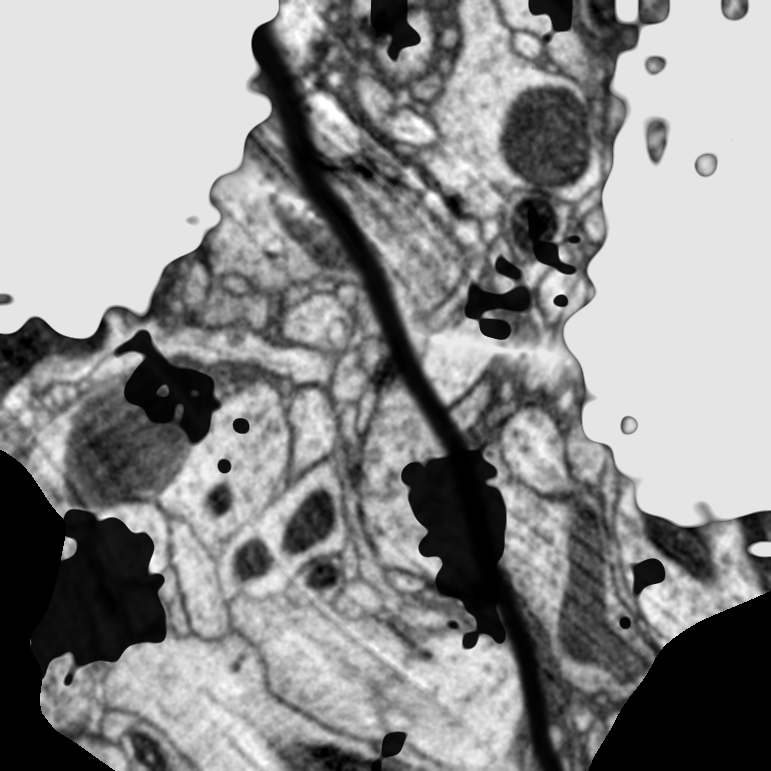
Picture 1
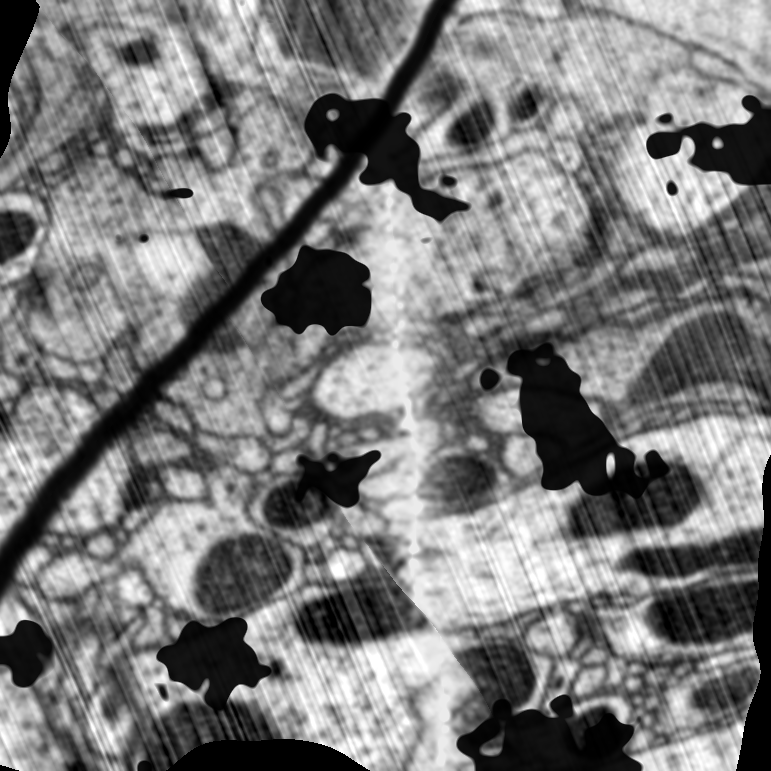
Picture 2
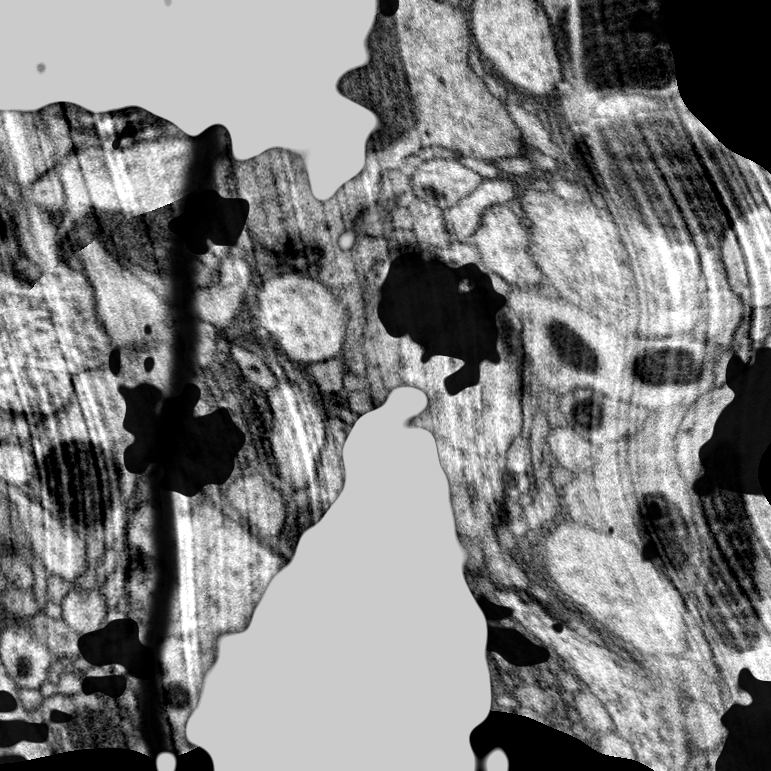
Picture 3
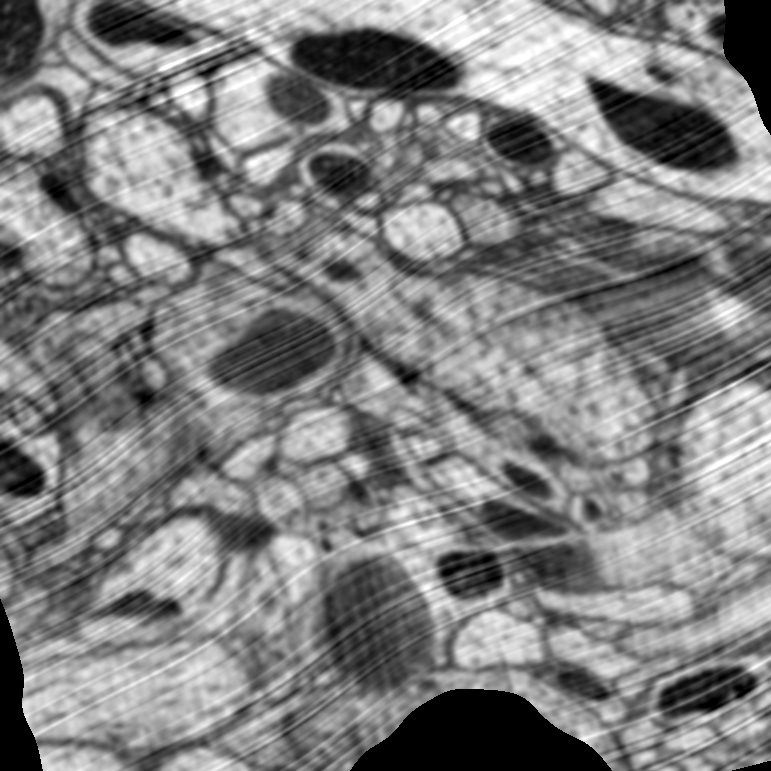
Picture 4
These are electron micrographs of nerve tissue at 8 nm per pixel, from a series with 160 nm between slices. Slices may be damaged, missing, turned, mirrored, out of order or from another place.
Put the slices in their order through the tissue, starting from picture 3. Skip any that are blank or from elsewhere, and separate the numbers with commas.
3, 1, 2, 4

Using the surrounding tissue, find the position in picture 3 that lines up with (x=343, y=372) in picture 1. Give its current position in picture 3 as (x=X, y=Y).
(x=460, y=224)

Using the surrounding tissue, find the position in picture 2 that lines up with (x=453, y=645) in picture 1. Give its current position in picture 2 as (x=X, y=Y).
(x=643, y=163)

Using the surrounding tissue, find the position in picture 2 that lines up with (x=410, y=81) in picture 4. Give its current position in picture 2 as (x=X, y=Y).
(x=371, y=594)

